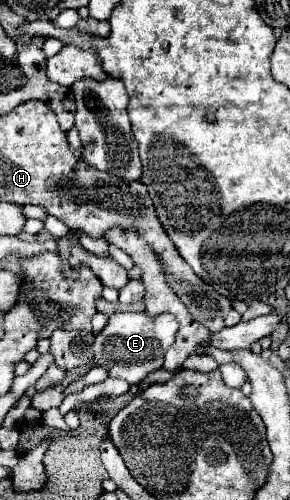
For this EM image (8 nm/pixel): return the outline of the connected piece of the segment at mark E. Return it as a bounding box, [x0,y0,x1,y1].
[93,312,177,384]

